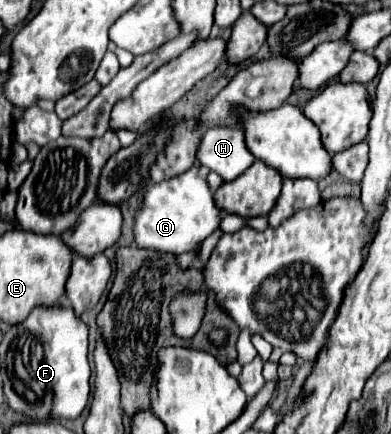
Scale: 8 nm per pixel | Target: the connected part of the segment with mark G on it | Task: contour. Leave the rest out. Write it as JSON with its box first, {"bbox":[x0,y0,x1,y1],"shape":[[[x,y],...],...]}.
{"bbox":[132,164,222,254],"shape":[[[196,164],[184,174],[148,186],[132,224],[134,244],[138,248],[184,254],[194,250],[200,242],[204,242],[204,238],[208,238],[218,228],[222,210],[216,208],[216,204],[212,202],[212,192],[206,184],[206,178],[202,178],[198,170],[200,166]]]}

